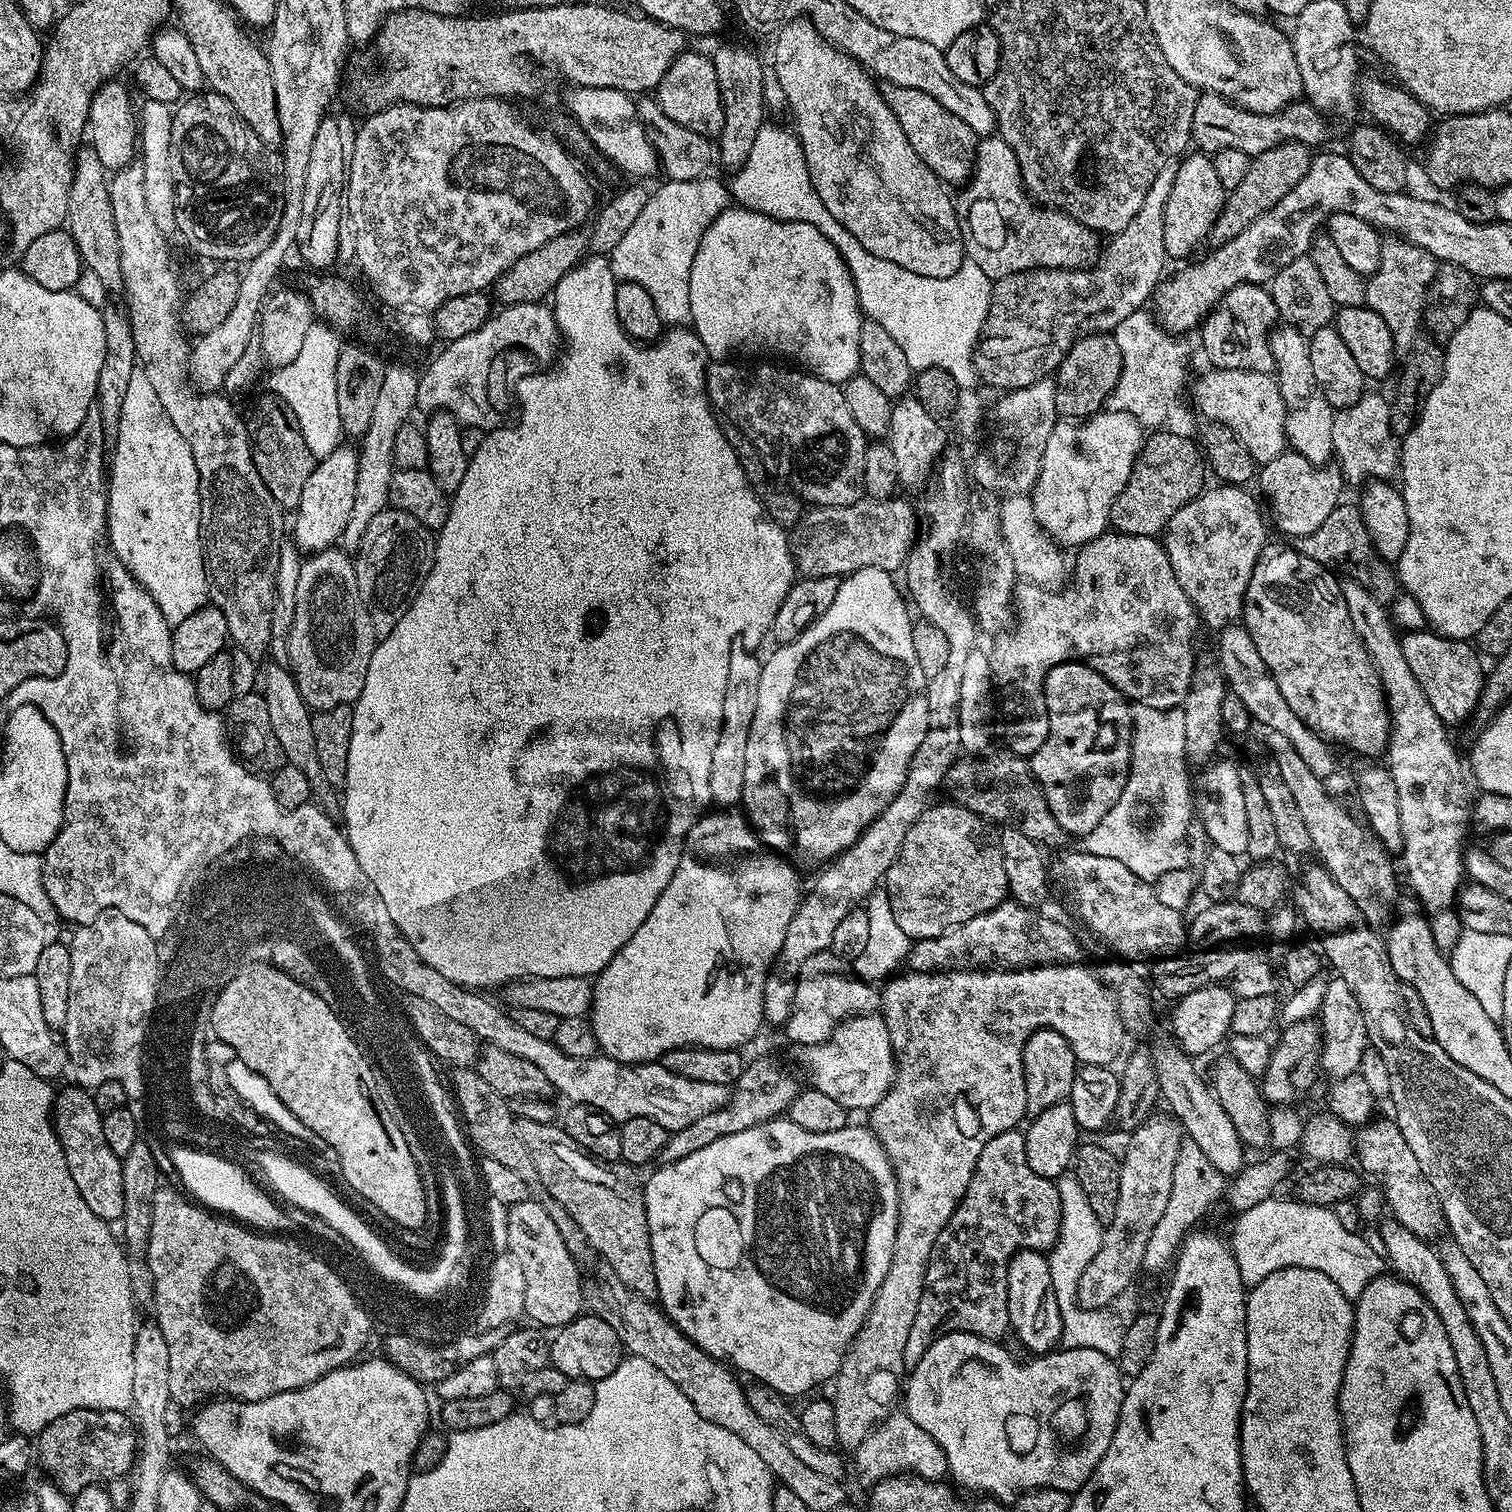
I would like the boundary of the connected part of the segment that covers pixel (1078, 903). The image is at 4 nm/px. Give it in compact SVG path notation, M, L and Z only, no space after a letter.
M1083 850L1065 851L1060 860L1060 872L1072 891L1072 904L1080 920L1120 958L1136 958L1143 952L1168 954L1186 944L1186 920L1178 910L1170 910L1158 902L1155 887L1138 878L1134 870L1122 866L1115 858L1098 858Z

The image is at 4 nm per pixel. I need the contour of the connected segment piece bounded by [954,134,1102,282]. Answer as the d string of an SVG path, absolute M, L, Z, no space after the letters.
M998 134L985 136L977 143L976 165L972 167L970 179L959 192L960 197L957 195L954 203L956 216L963 231L967 233L964 245L970 258L982 270L982 274L986 274L993 282L1004 276L1029 272L1035 268L1087 268L1095 264L1101 255L1101 237L1091 228L1073 218L1069 212L1061 212L1051 206L1041 206L1033 199L1020 177L1020 167L1014 150L1010 150L1008 143Z

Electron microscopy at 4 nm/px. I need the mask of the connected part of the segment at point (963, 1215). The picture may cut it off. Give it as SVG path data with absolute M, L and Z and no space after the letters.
M1020 1130L1003 1132L986 1146L982 1146L982 1154L978 1154L978 1166L970 1178L970 1186L960 1199L950 1222L938 1234L938 1242L934 1242L930 1262L924 1279L922 1302L918 1302L918 1314L914 1314L914 1326L910 1326L910 1338L906 1338L904 1366L910 1370L922 1362L922 1354L930 1350L930 1346L940 1336L951 1332L969 1332L987 1340L999 1341L1004 1331L1008 1332L1008 1264L1015 1252L1035 1250L1047 1253L1056 1245L1060 1233L1060 1199L1055 1180L1047 1180L1034 1170L1030 1170L1030 1162L1026 1162L1026 1142Z

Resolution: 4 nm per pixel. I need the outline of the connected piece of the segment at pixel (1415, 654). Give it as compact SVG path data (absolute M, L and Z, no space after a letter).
M1425 630L1403 633L1400 645L1410 671L1414 673L1414 678L1418 678L1422 690L1426 690L1426 698L1430 698L1430 706L1434 706L1434 714L1442 718L1444 725L1460 724L1475 713L1484 689L1486 668L1480 665L1481 657L1469 641L1451 640Z

